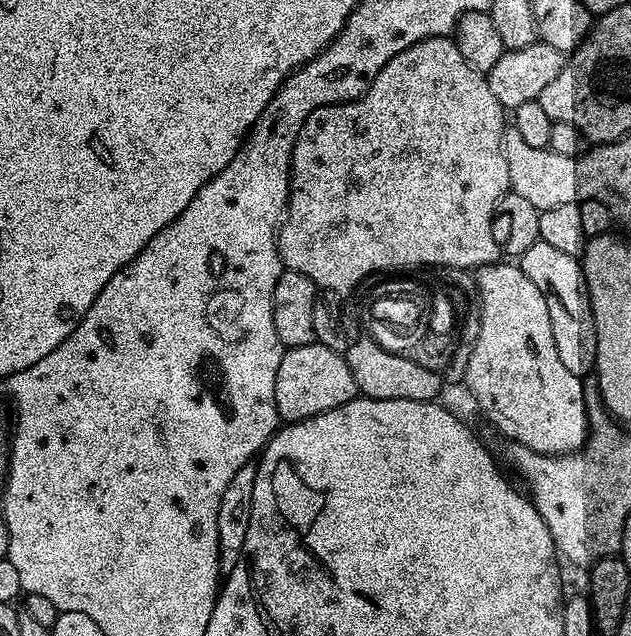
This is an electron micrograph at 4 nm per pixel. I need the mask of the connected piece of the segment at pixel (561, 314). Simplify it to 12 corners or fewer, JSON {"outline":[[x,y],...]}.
{"outline":[[537,240],[520,267],[544,294],[560,363],[595,371],[596,330],[579,257]]}

